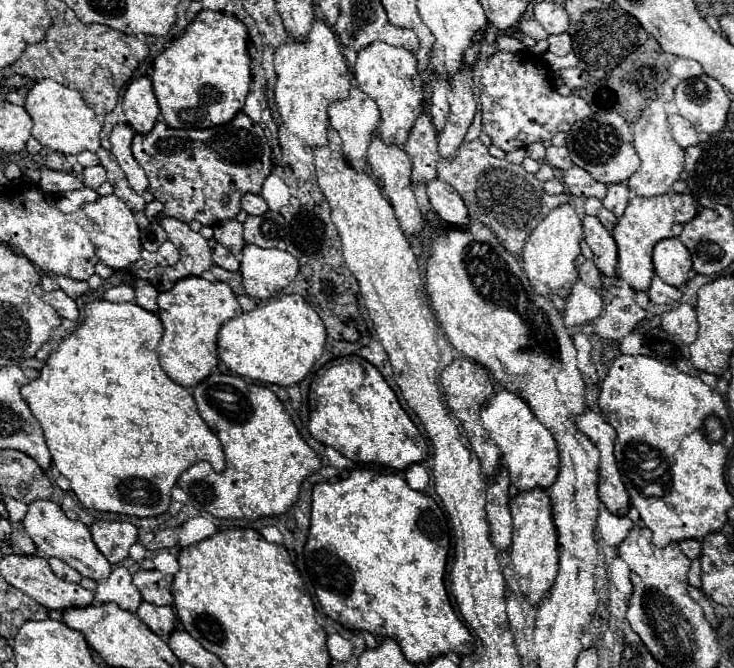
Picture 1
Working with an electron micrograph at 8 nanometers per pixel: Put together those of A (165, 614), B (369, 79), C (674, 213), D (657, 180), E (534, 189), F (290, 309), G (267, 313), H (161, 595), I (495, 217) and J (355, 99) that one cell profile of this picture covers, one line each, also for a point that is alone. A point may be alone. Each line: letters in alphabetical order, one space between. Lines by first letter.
A
B
C
D
E I
F G
H
J

